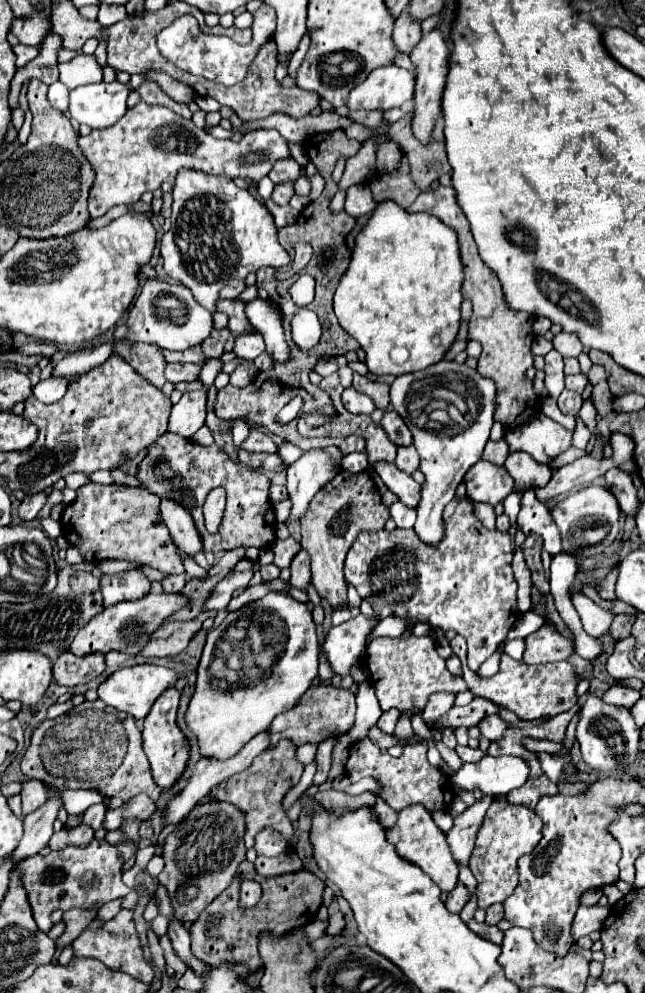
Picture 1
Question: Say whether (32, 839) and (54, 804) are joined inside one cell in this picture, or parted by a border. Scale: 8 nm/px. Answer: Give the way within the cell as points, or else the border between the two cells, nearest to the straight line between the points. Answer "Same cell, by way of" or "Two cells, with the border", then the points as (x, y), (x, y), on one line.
Same cell, by way of (32, 837), (39, 824)

